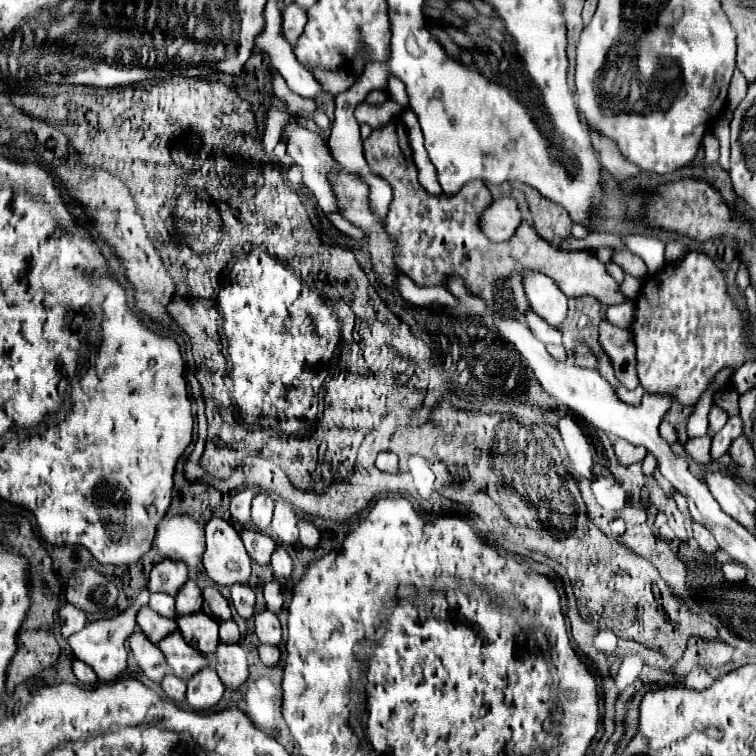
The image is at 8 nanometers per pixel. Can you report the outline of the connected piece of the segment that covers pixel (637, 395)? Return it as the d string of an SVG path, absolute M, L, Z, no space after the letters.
M641 385L636 387L634 390L628 390L624 386L621 386L616 389L616 393L621 401L632 405L637 405L646 391Z

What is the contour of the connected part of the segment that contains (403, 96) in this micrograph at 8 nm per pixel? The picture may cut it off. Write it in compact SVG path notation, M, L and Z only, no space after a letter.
M389 77L389 83L387 83L387 93L393 101L401 103L403 107L409 107L409 101L407 101L407 93L405 93L405 85L397 79L397 77Z

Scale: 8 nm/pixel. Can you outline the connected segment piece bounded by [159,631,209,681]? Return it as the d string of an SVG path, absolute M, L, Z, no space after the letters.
M179 631L167 635L161 643L159 643L161 651L165 653L167 657L167 663L171 665L173 673L183 679L183 681L189 681L195 673L199 673L199 669L207 667L209 661L203 653L199 653L197 649L189 647L185 641L183 641L183 635Z

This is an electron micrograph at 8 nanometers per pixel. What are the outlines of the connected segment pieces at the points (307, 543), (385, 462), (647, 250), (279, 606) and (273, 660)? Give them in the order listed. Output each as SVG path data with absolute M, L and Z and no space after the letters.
M299 521L299 543L303 545L303 547L307 547L307 549L317 549L317 545L319 545L319 541L321 541L321 533L319 533L319 529L311 523L311 521Z
M379 453L379 457L376 458L375 465L377 469L389 473L398 473L398 457L395 453Z
M623 237L627 249L635 255L639 255L645 265L647 265L647 271L653 273L653 277L663 269L665 265L665 257L663 257L663 251L665 251L665 245L659 241L659 239L653 239L653 237Z
M279 581L265 583L265 601L267 601L267 609L271 613L279 615L283 611L283 593L279 587Z
M259 645L259 657L267 667L275 667L281 659L281 651L279 647L271 647L271 645Z

